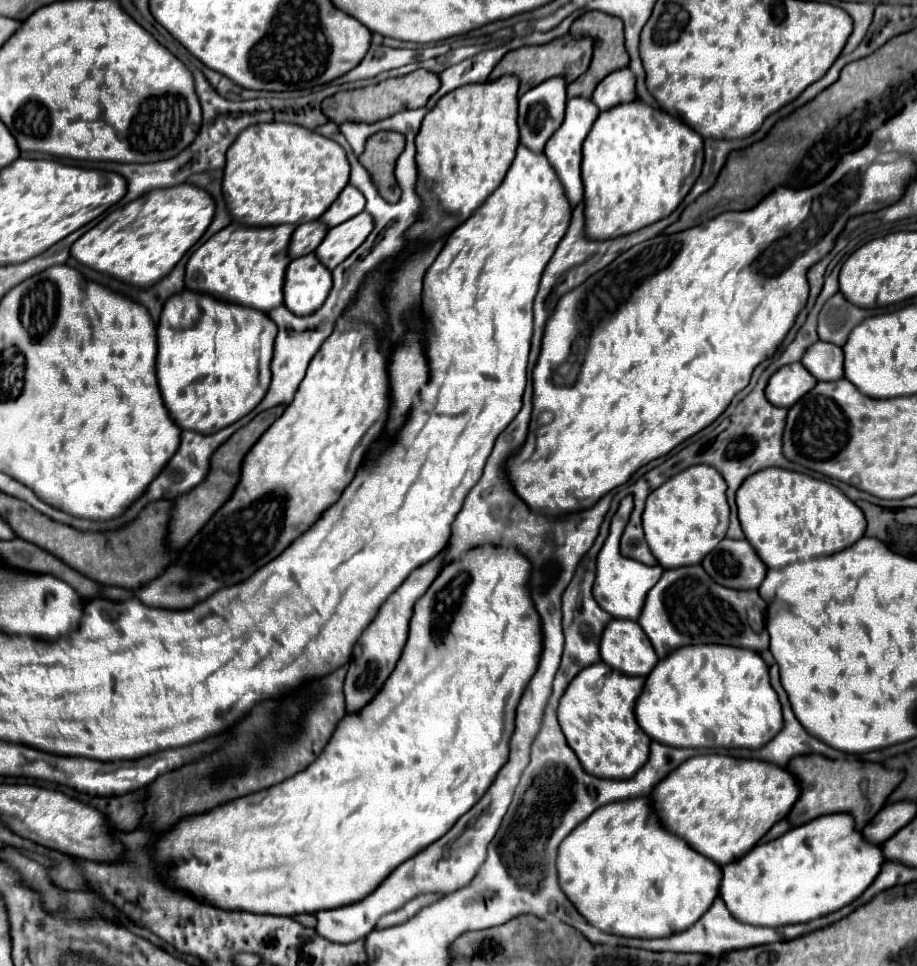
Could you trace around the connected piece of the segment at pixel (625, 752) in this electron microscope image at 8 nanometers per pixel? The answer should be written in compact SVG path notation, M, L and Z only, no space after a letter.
M603 661L585 667L567 685L559 709L557 721L567 739L567 745L575 751L581 767L595 777L605 779L629 779L649 759L651 739L635 721L635 701L641 695L645 679L623 675Z

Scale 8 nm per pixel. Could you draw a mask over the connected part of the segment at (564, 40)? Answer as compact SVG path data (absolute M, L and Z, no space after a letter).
M567 33L567 35L553 39L551 43L545 43L545 45L525 45L525 47L519 47L515 51L509 51L497 63L497 67L493 69L489 79L495 81L501 75L517 75L521 81L519 95L527 93L537 83L543 83L545 79L551 79L557 75L563 75L567 79L567 83L571 83L587 71L587 67L591 63L591 53L593 53L593 39L591 37L573 37L571 33Z

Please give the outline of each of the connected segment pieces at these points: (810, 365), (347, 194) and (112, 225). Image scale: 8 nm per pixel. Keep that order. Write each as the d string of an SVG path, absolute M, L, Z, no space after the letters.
M813 343L801 363L817 381L839 381L843 377L843 349L833 343Z
M347 185L341 195L337 197L337 201L321 215L321 221L325 221L325 225L335 227L347 219L351 219L353 215L359 215L365 209L365 197L359 189L355 189L353 185Z
M181 183L173 189L155 189L103 217L91 231L73 243L71 255L79 263L109 273L129 285L151 287L169 275L177 261L203 237L213 215L213 197L197 185Z

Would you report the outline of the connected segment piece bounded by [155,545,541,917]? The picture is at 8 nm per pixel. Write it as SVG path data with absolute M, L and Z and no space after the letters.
M485 545L481 549L463 553L457 561L453 561L453 565L447 565L431 583L427 593L415 603L415 613L411 619L409 639L403 649L403 655L395 671L383 685L383 689L377 693L377 697L367 707L363 707L357 715L345 715L339 721L321 757L317 757L317 761L313 761L313 765L309 765L305 771L293 775L281 785L273 785L259 793L251 793L247 797L235 799L229 805L221 805L213 809L211 813L185 817L177 827L165 833L161 841L155 843L155 859L165 865L165 871L167 871L167 861L171 863L167 877L171 877L171 881L177 887L189 889L197 897L221 909L293 917L301 913L337 909L337 907L343 907L343 905L349 905L367 897L397 865L411 859L415 853L419 853L421 849L425 849L427 845L443 837L455 825L455 821L479 801L479 797L493 783L499 769L507 763L509 739L515 727L515 709L525 691L525 685L529 683L529 679L533 677L539 665L541 621L537 617L537 611L533 609L529 591L525 589L529 571L531 571L529 561L521 557L517 549L497 549L493 545Z

